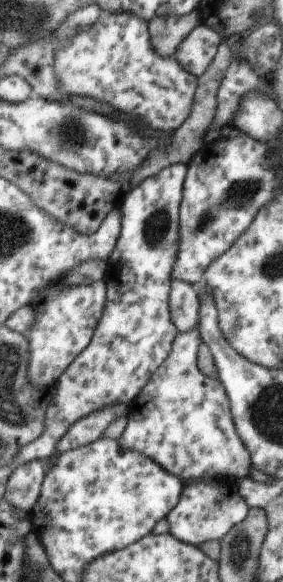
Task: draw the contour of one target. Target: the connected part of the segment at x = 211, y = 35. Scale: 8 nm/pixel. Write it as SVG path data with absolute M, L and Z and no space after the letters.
M200 23L180 43L174 57L188 73L199 78L211 64L222 40L217 31Z

